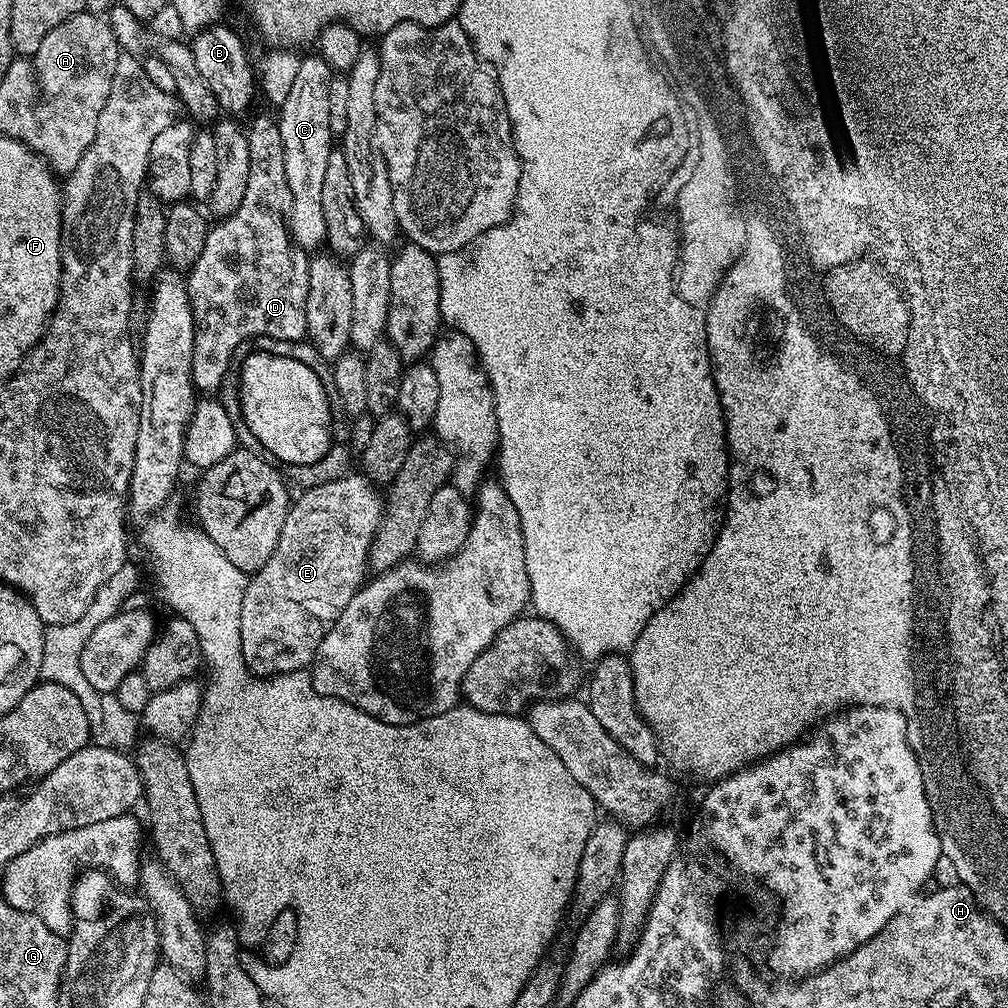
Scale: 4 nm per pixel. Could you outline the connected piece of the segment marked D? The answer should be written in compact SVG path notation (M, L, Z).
M256 116L252 125L247 125L248 141L250 142L250 178L246 182L246 195L229 216L217 219L211 225L206 234L206 246L202 246L202 254L194 262L194 266L187 273L186 283L188 286L188 301L192 303L192 317L194 318L194 354L192 355L192 383L201 393L212 394L216 388L219 389L224 382L227 366L231 354L240 343L247 340L255 341L256 336L269 336L272 340L304 340L308 335L306 326L306 294L308 293L308 266L302 259L296 260L298 249L292 232L288 228L288 220L292 216L292 199L290 198L290 182L286 182L286 154L282 146L282 134L279 123L268 116Z

